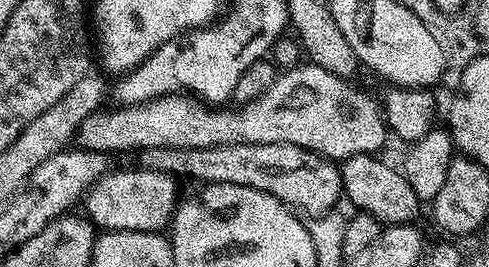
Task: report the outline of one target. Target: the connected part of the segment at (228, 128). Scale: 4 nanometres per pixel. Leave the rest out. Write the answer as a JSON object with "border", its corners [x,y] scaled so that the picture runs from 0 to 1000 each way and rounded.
{"border":[[[634,228],[613,232],[609,243],[585,255],[564,277],[558,318],[542,333],[517,378],[495,393],[421,393],[409,375],[378,348],[331,356],[307,371],[303,386],[272,386],[243,393],[237,416],[204,408],[194,427],[174,438],[162,472],[157,536],[172,566],[270,566],[282,569],[297,551],[391,551],[419,558],[421,551],[466,551],[479,536],[532,536],[558,543],[560,536],[589,536],[622,551],[632,566],[646,566],[669,599],[699,603],[724,581],[767,581],[783,551],[783,532],[796,517],[796,479],[785,457],[785,427],[777,390],[767,386],[742,341],[732,341],[699,281],[683,281],[656,243]]]}

